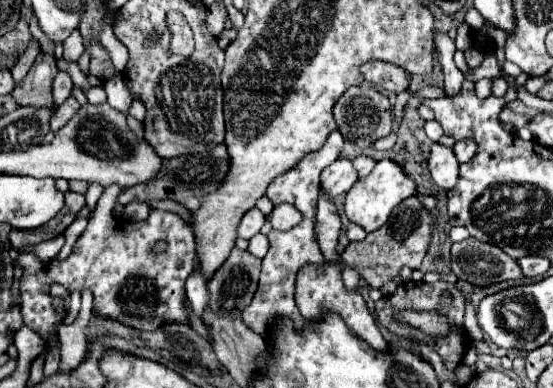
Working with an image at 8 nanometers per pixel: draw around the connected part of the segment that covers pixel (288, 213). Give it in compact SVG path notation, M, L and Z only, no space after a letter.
M281 204L281 206L277 206L277 208L267 216L267 222L271 222L271 226L277 228L277 230L289 230L289 228L293 228L297 222L301 222L301 214L295 212L293 206Z

